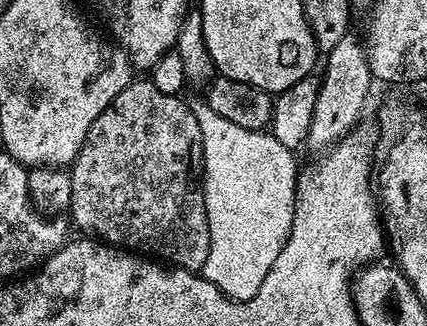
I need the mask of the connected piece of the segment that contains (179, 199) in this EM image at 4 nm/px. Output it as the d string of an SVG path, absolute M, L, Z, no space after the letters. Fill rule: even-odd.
M131 80L128 88L96 116L92 128L88 128L88 136L76 156L76 160L69 167L72 180L72 200L70 201L69 217L74 217L73 225L79 226L81 233L93 236L111 246L117 246L123 250L129 250L139 256L149 256L163 264L169 264L179 270L193 270L201 272L208 260L208 248L210 247L210 233L208 232L208 216L206 215L206 192L204 189L204 175L202 173L202 137L200 136L200 124L196 120L193 109L181 102L179 95L168 95L160 92L151 80Z

